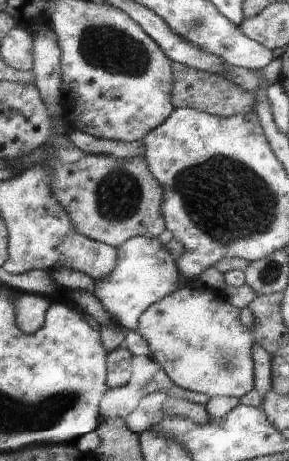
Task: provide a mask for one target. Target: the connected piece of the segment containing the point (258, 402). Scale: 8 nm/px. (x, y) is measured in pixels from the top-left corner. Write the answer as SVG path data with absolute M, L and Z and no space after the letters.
M254 343L252 358L254 361L254 388L239 401L242 405L248 404L248 406L256 406L260 409L265 396L272 392L273 356L260 343Z

